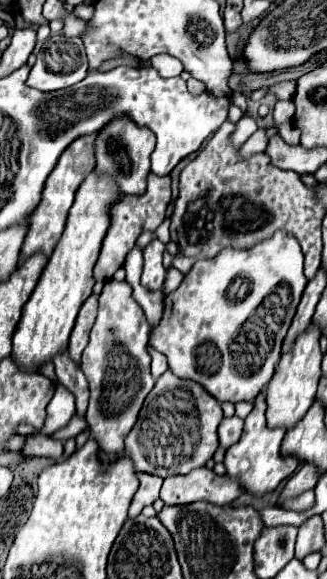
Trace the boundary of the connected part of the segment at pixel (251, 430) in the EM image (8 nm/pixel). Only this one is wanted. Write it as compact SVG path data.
M257 395L255 399L255 407L253 411L247 415L245 419L245 427L243 427L243 435L241 439L227 449L225 455L225 467L227 467L227 475L233 475L241 481L241 485L245 487L247 493L253 495L263 495L269 493L273 489L277 489L277 485L295 473L295 469L299 467L299 459L289 455L283 457L281 455L281 441L285 435L285 429L269 429L265 423L265 411L267 411L267 403L265 403L265 395Z

